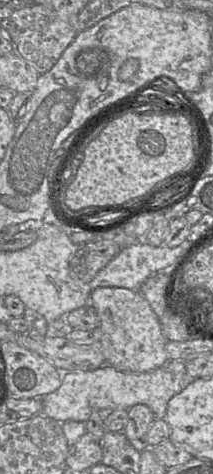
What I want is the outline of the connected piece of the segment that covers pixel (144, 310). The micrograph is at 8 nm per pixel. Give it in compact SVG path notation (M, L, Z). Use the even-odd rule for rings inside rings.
M97 287L90 295L90 304L95 308L102 330L103 354L106 364L117 370L131 373L148 372L168 362L167 338L149 302L139 290L122 287Z

